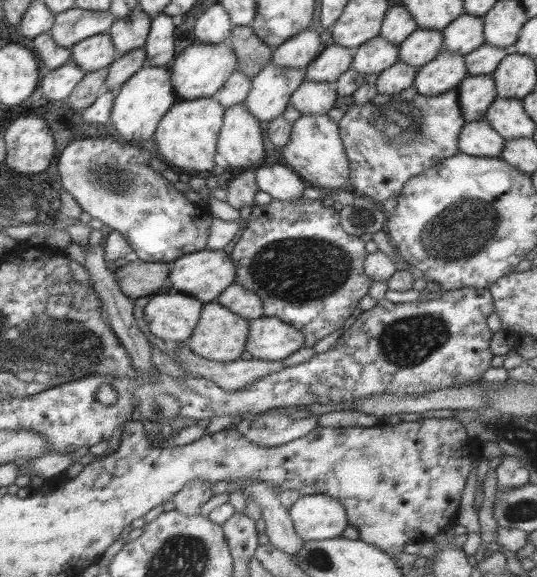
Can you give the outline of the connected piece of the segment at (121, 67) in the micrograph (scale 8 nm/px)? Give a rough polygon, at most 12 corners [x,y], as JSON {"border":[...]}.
{"border":[[145,47],[131,49],[109,65],[104,90],[121,85],[143,66]]}

